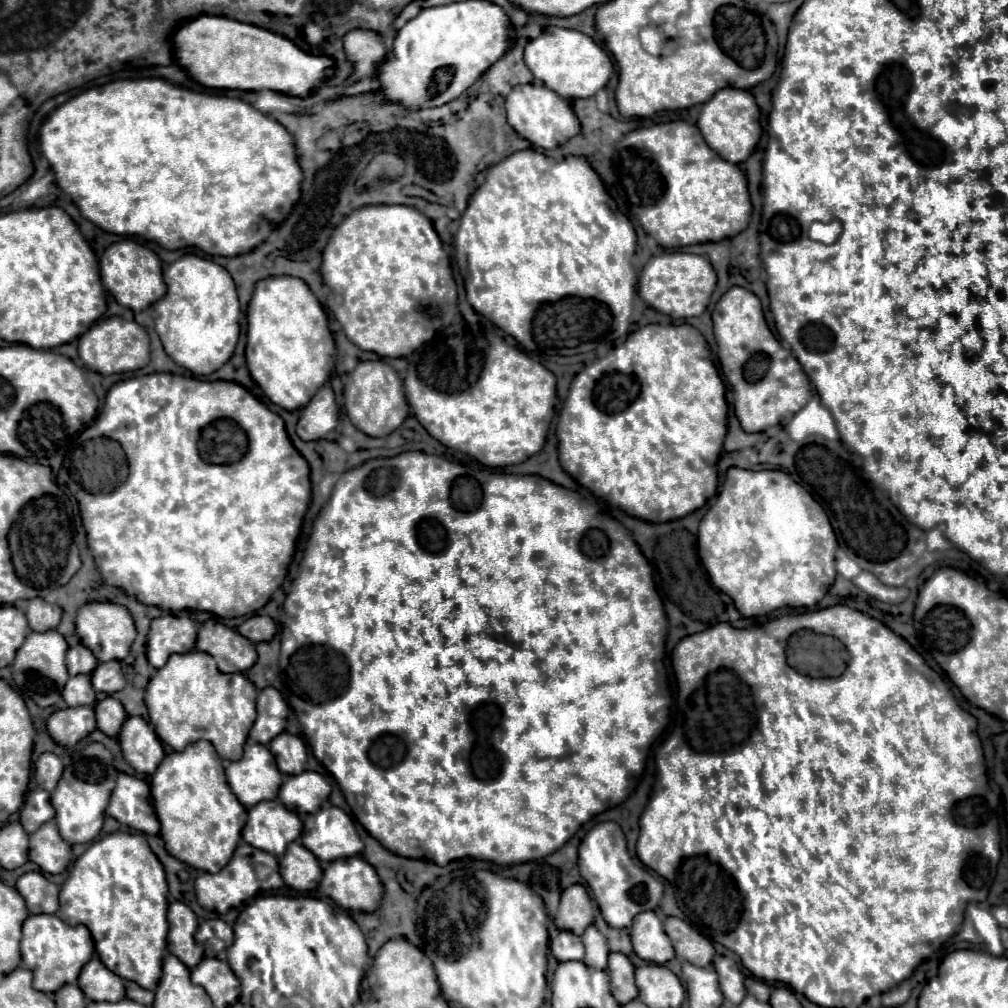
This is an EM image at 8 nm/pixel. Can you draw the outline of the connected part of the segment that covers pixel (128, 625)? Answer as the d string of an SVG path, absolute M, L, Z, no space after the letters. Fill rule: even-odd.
M92 602L78 610L76 634L82 638L82 644L88 646L92 654L96 654L100 662L110 662L110 660L124 660L128 656L130 646L136 638L136 628L132 616L124 606L112 602Z

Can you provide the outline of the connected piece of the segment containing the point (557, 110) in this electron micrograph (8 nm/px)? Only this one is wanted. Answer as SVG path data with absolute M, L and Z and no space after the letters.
M540 82L516 86L506 98L506 112L508 112L510 126L522 138L530 140L532 146L540 146L544 150L556 148L558 144L568 142L572 136L576 136L580 132L580 122L578 122L574 110L570 108L570 104Z

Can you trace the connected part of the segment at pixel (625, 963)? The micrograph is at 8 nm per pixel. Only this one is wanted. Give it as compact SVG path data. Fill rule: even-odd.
M610 952L606 970L610 974L612 994L620 1004L628 1004L630 1000L634 1000L638 996L638 990L634 984L634 966L624 954Z

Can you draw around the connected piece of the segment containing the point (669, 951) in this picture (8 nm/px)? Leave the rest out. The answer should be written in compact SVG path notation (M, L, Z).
M640 912L634 918L630 936L632 936L634 952L642 960L654 962L654 964L664 964L674 958L672 942L668 938L668 934L664 932L664 926L662 926L660 918L656 916L656 912Z

